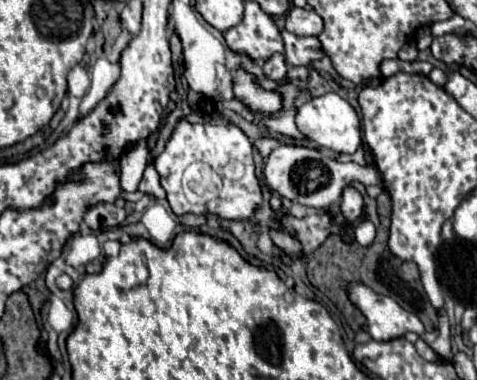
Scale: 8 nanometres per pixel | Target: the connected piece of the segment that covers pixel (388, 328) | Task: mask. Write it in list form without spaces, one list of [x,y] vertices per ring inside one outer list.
[[[361,281],[347,283],[349,301],[365,315],[369,321],[369,335],[375,341],[389,341],[395,337],[403,337],[407,331],[423,333],[425,327],[417,315],[405,311],[391,297],[383,297],[375,293]]]

